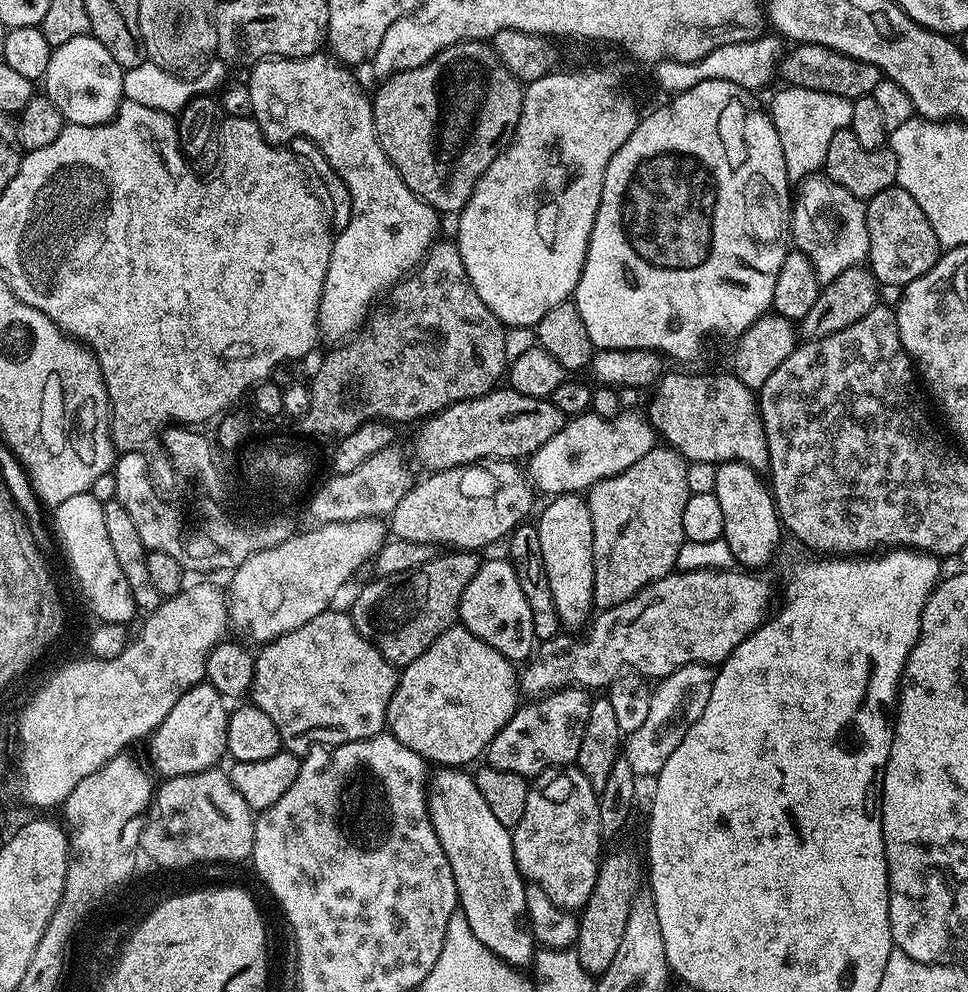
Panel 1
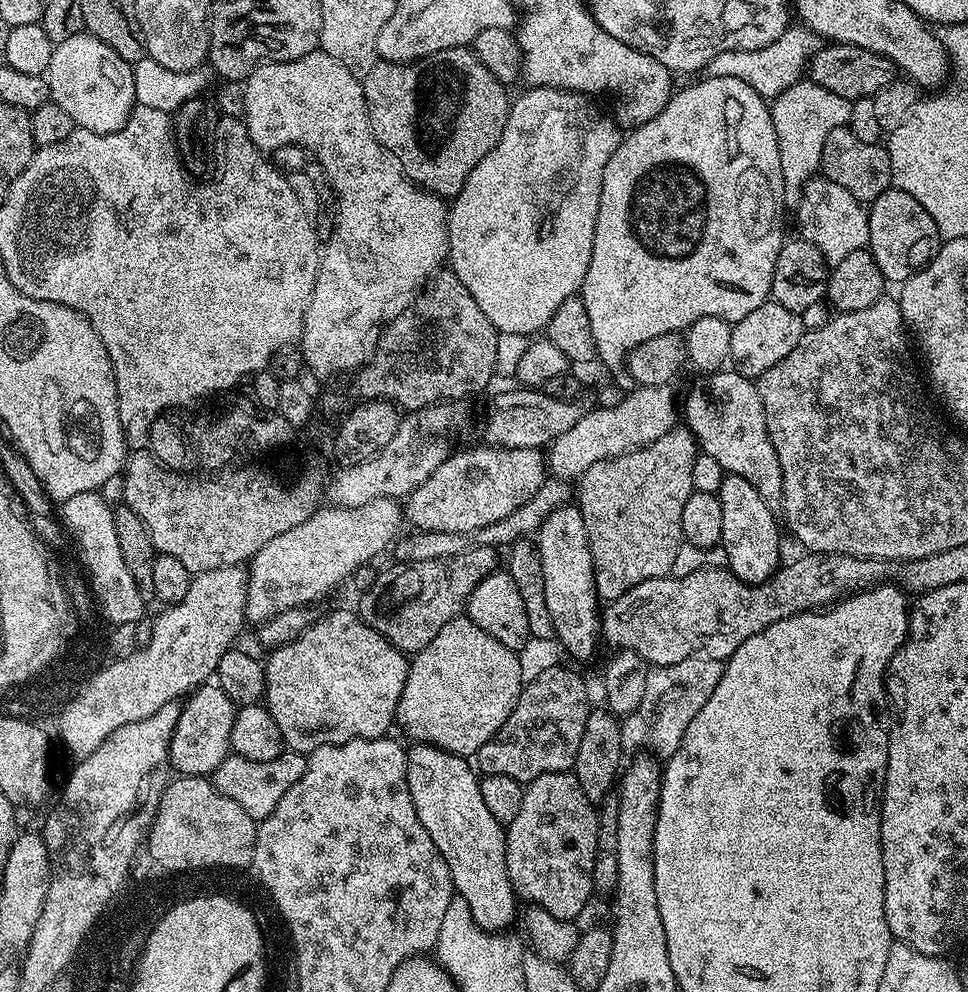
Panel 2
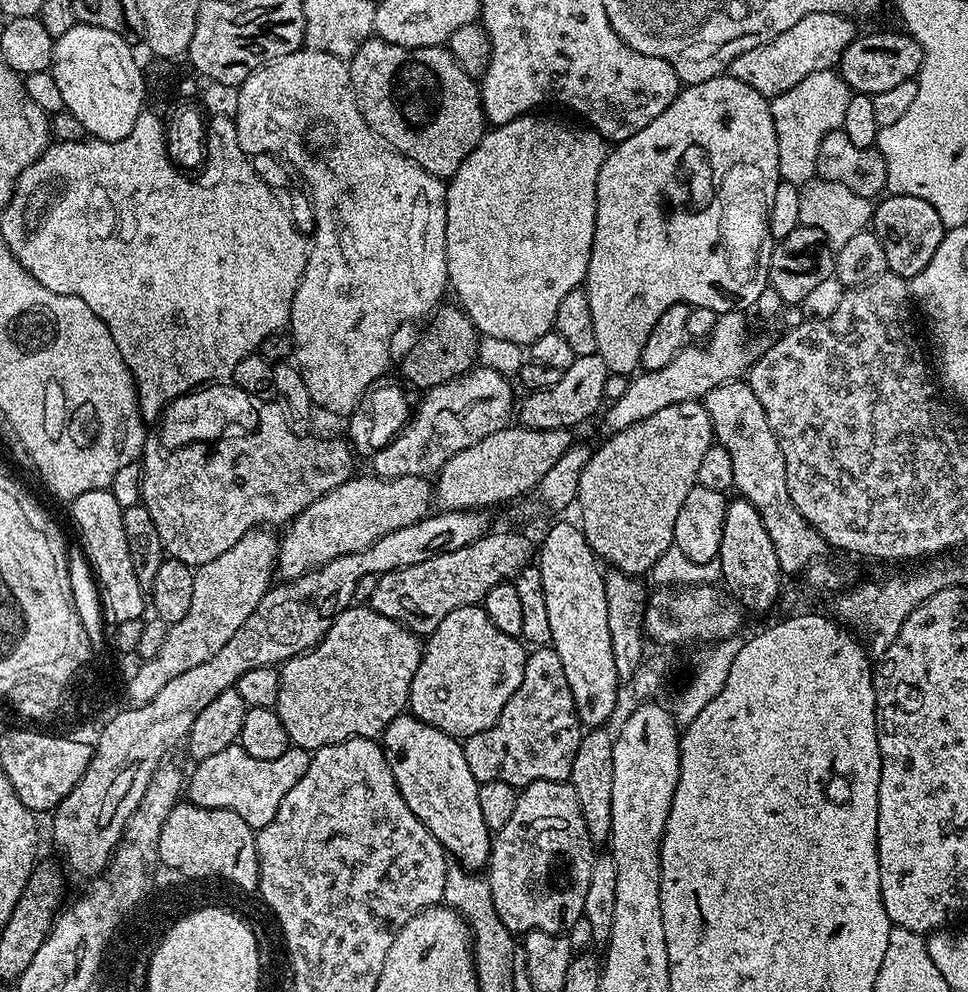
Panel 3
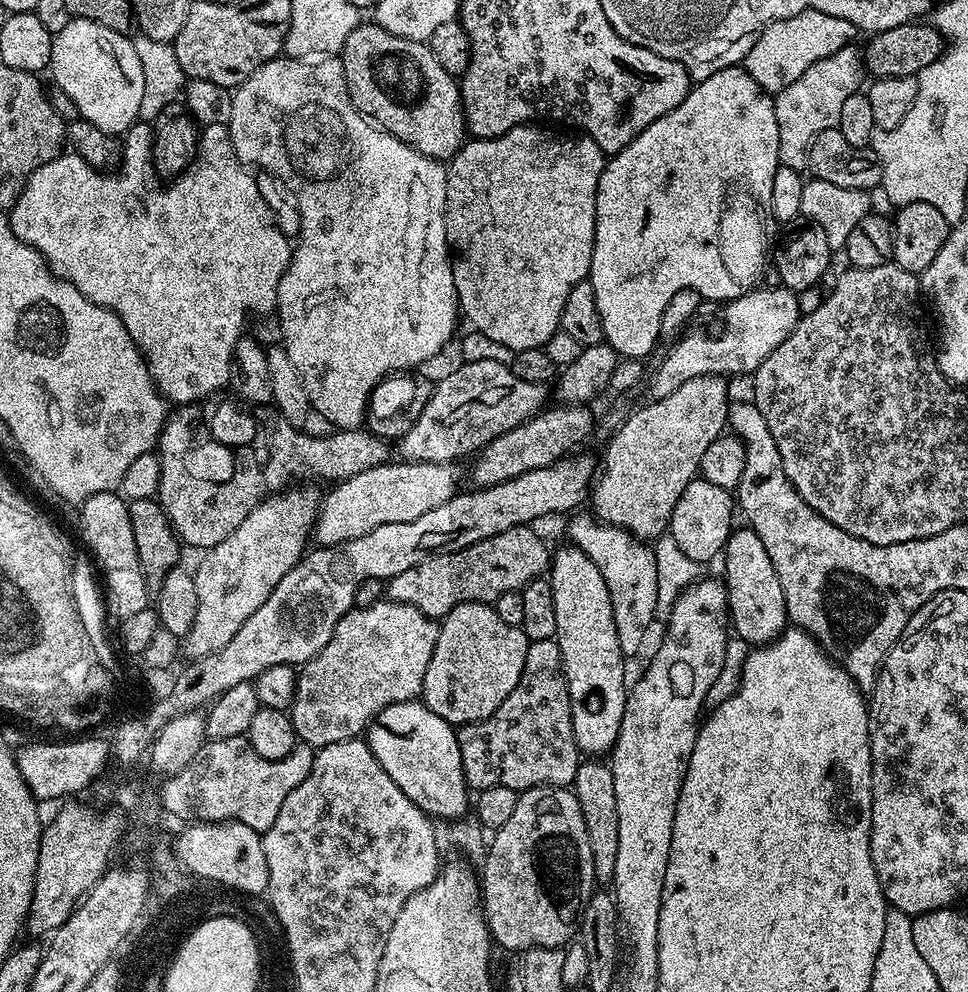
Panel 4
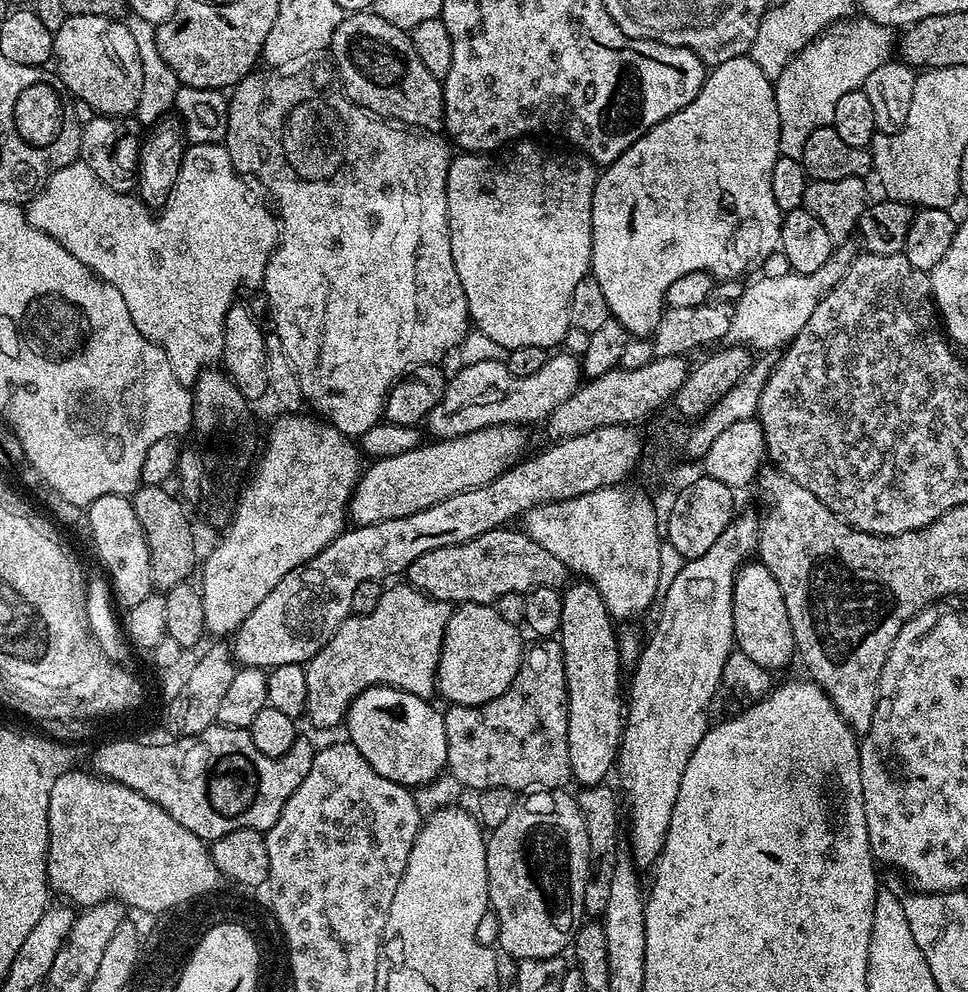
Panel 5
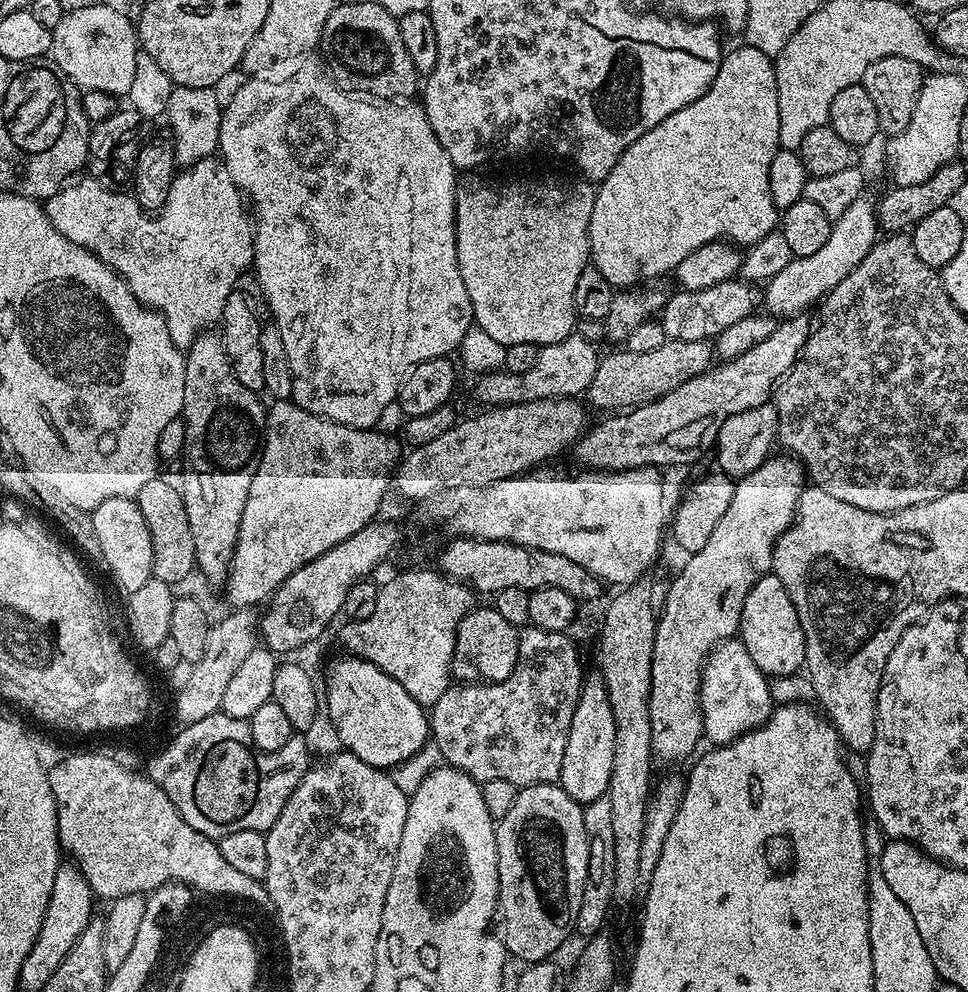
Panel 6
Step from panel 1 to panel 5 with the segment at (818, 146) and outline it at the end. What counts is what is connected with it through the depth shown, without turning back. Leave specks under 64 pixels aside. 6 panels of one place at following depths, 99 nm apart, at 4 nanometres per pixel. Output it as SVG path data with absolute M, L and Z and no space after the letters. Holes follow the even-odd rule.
M867 18L839 19L831 27L825 28L820 35L809 42L791 61L784 67L784 71L775 77L776 105L778 106L778 118L780 119L780 155L789 156L800 160L804 154L806 138L819 128L827 128L834 118L834 109L842 94L850 94L863 89L866 78L878 66L889 63L894 56L894 38L887 27Z

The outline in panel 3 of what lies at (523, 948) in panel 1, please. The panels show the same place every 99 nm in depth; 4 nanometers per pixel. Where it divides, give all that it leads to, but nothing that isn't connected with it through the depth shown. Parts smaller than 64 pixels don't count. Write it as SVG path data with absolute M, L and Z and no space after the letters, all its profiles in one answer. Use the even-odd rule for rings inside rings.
M401 714L385 726L382 747L406 806L434 834L445 853L458 856L459 863L469 870L483 869L492 855L494 836L482 818L478 806L480 785L466 766L463 743L414 715Z

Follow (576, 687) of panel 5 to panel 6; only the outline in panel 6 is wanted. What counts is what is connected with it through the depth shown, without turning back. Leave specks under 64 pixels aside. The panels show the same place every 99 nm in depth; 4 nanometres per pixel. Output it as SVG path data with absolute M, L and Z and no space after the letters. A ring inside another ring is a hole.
M589 675L580 689L580 701L572 719L572 729L560 767L558 781L564 792L581 806L587 806L605 795L611 780L611 762L614 761L615 722L604 681L599 675Z

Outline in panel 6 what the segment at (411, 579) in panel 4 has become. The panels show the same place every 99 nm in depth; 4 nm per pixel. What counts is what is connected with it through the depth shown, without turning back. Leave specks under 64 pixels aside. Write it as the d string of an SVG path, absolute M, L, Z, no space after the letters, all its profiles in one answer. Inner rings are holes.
M512 545L479 548L467 554L455 554L442 558L438 568L441 573L447 574L451 579L461 582L471 581L477 589L480 587L482 591L489 594L501 592L503 588L510 586L528 591L552 588L566 590L566 594L575 596L577 601L584 602L584 600L594 599L602 588L600 580L564 555L547 551L523 550Z

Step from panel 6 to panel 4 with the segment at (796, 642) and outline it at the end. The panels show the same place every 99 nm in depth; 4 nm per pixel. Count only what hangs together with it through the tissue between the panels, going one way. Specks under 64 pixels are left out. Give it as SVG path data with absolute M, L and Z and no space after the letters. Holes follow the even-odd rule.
M751 526L743 527L737 527L724 546L722 579L728 590L728 614L731 625L736 626L735 633L749 646L763 646L777 640L789 623L786 598L774 562L770 562L770 554L762 546L762 538Z

